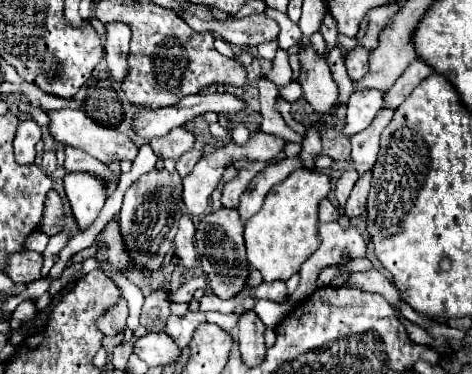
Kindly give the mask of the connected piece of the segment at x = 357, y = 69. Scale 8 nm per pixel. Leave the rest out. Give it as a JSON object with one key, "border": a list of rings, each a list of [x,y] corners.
{"border":[[[355,47],[353,51],[347,53],[345,65],[347,65],[347,73],[353,81],[361,81],[361,77],[365,77],[365,73],[369,73],[367,57],[369,57],[369,53],[363,47]]]}

